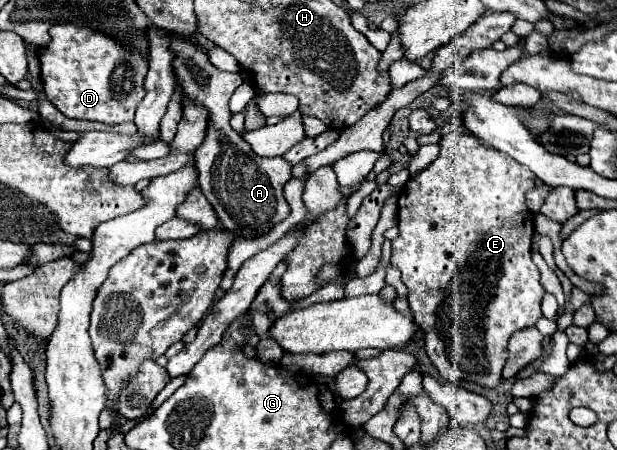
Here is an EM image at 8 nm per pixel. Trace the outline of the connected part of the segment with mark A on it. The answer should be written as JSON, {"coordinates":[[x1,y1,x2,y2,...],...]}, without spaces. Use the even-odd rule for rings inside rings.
{"coordinates":[[169,33,169,47,173,47,173,69,177,71,177,83,193,103,201,103,209,111,207,135,195,151,195,167,199,171,199,187,207,201,213,205,225,231,235,237,255,239,269,233,277,223,289,215,289,205,283,197,283,187,291,179,291,165,283,157,257,157,249,143,241,139,229,125,229,97,243,83,239,73,225,73,213,67,207,57,207,49,197,41]]}

